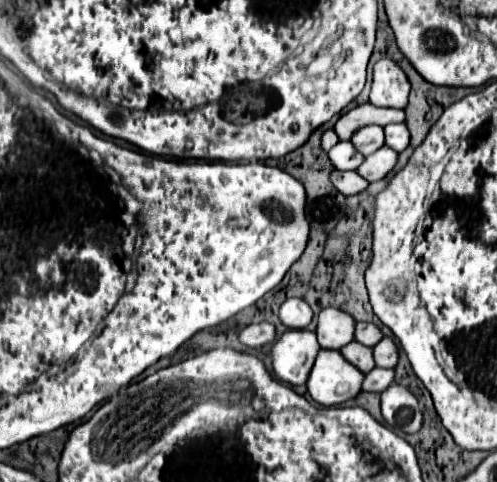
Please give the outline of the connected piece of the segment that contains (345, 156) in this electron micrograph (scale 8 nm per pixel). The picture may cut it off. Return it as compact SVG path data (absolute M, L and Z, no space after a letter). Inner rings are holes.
M338 142L328 152L328 158L336 170L356 170L358 164L362 164L362 160L364 160L364 156L360 152L356 152L352 142Z

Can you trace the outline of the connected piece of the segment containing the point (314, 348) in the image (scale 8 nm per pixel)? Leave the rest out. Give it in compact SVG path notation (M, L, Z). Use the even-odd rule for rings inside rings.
M286 330L272 342L272 370L274 374L292 386L306 384L306 376L314 364L320 344L310 330Z

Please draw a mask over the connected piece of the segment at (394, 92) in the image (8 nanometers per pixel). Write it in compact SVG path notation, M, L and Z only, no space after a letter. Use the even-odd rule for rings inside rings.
M382 58L374 64L374 80L370 90L372 104L386 108L404 108L408 92L410 92L410 82L394 60Z

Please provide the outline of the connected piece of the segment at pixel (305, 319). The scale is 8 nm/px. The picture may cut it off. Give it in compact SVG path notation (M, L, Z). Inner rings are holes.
M288 298L280 306L278 318L286 328L306 328L312 320L312 310L302 298Z

